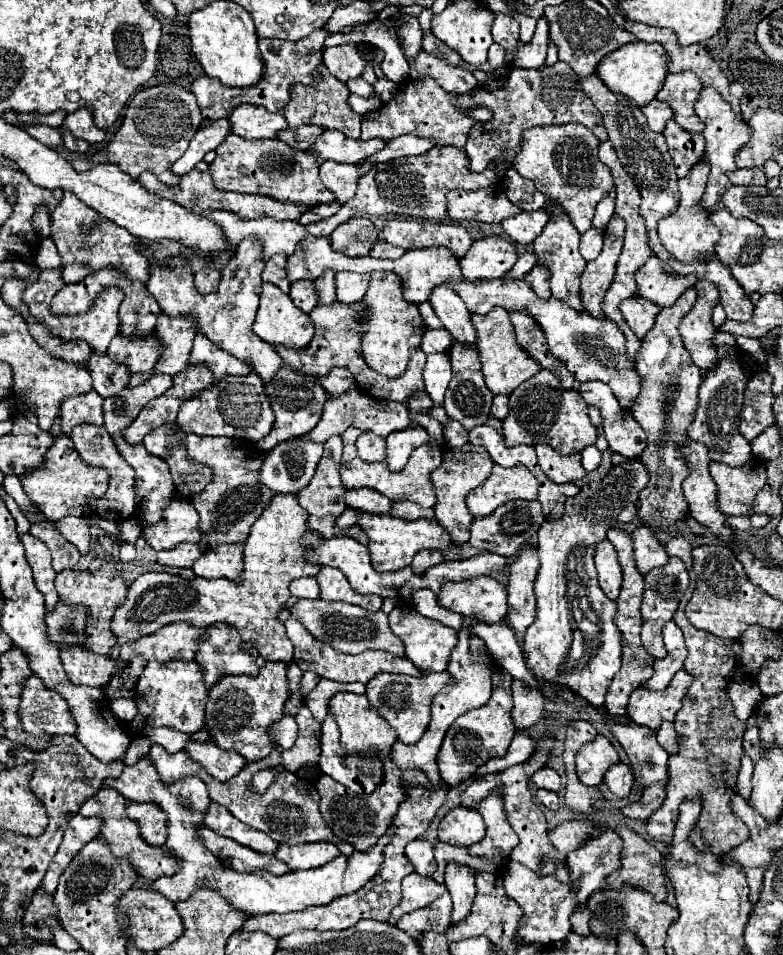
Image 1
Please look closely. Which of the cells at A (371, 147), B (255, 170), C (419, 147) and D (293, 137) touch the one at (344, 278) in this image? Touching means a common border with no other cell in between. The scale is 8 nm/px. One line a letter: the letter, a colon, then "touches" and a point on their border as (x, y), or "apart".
A: apart
B: apart
C: apart
D: apart

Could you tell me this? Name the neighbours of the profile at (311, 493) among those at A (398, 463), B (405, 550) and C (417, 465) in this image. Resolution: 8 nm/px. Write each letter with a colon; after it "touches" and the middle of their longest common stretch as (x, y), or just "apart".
A: apart
B: touches (363, 532)
C: touches (340, 463)

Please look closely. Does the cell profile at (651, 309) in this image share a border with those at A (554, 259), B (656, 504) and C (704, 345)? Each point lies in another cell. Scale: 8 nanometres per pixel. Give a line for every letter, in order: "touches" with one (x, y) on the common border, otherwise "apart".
A: apart
B: touches (653, 324)
C: apart

